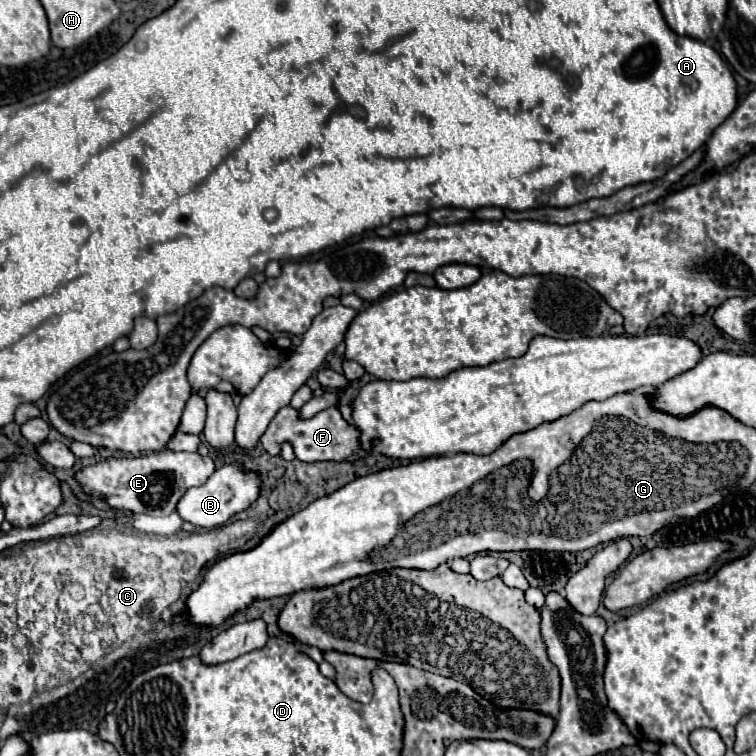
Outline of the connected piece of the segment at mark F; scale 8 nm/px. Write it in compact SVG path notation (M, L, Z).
M283 407L277 411L277 415L271 419L267 431L261 437L261 445L267 453L279 455L281 443L291 443L295 449L295 457L305 463L315 461L343 461L343 459L357 459L361 453L359 445L359 431L355 425L347 423L337 407L327 407L321 413L317 413L311 419L299 419L297 411L293 407Z

